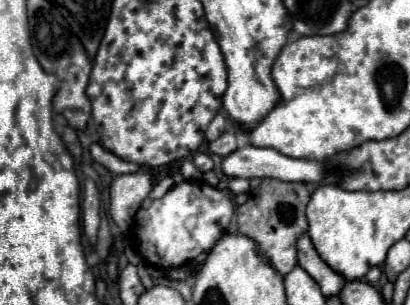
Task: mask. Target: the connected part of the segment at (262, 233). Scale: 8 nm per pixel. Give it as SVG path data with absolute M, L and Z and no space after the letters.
M268 178L262 182L250 180L250 190L254 190L254 196L250 196L246 204L238 208L238 232L254 238L270 264L280 274L288 274L296 266L296 242L302 234L308 232L306 204L310 200L310 192L302 182L280 182Z

